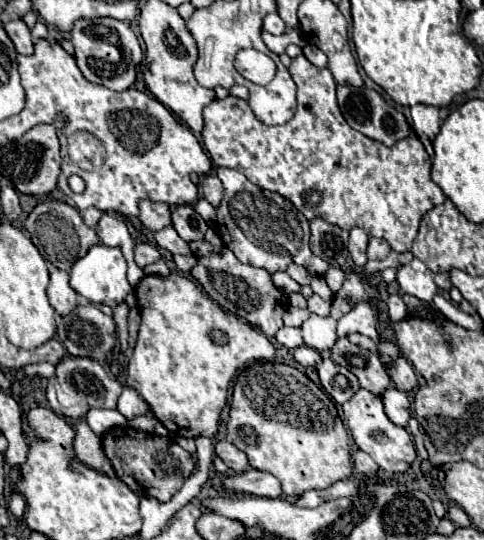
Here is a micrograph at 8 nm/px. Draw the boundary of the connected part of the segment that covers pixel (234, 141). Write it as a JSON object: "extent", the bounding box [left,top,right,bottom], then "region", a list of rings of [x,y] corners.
{"extent":[201,55,445,251],"region":[[[305,55],[293,59],[291,77],[297,83],[297,111],[293,119],[283,125],[261,123],[253,115],[249,103],[233,95],[215,99],[203,109],[205,127],[201,137],[211,161],[217,167],[239,169],[257,187],[283,195],[299,211],[303,211],[309,221],[321,217],[347,231],[359,225],[371,237],[389,241],[393,251],[411,251],[423,215],[435,207],[437,199],[439,203],[445,201],[443,191],[431,179],[431,157],[427,155],[423,143],[415,135],[409,135],[393,147],[385,147],[385,143],[377,143],[375,139],[351,129],[339,111],[335,97],[337,83],[331,71],[315,67],[305,59]]]}

